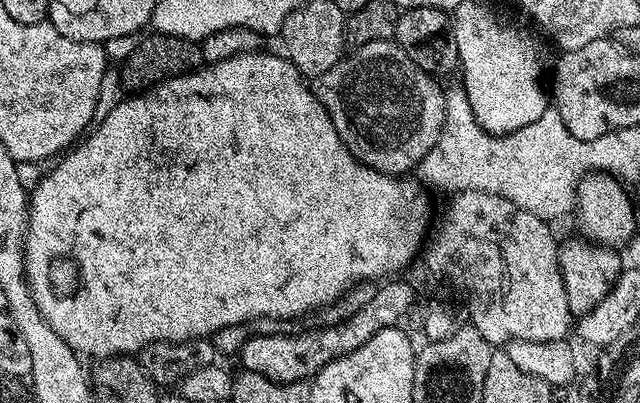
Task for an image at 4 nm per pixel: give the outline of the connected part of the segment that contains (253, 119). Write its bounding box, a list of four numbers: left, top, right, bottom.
[24,50,430,357]

